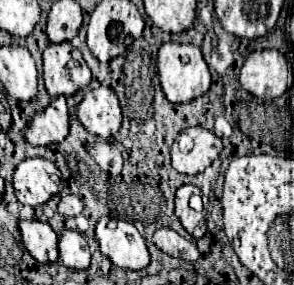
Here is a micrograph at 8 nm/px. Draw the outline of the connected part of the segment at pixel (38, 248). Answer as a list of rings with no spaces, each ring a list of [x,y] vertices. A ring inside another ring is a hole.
[[[29,218],[29,220],[19,220],[17,228],[23,236],[23,246],[37,262],[49,264],[57,260],[57,234],[47,222]]]

